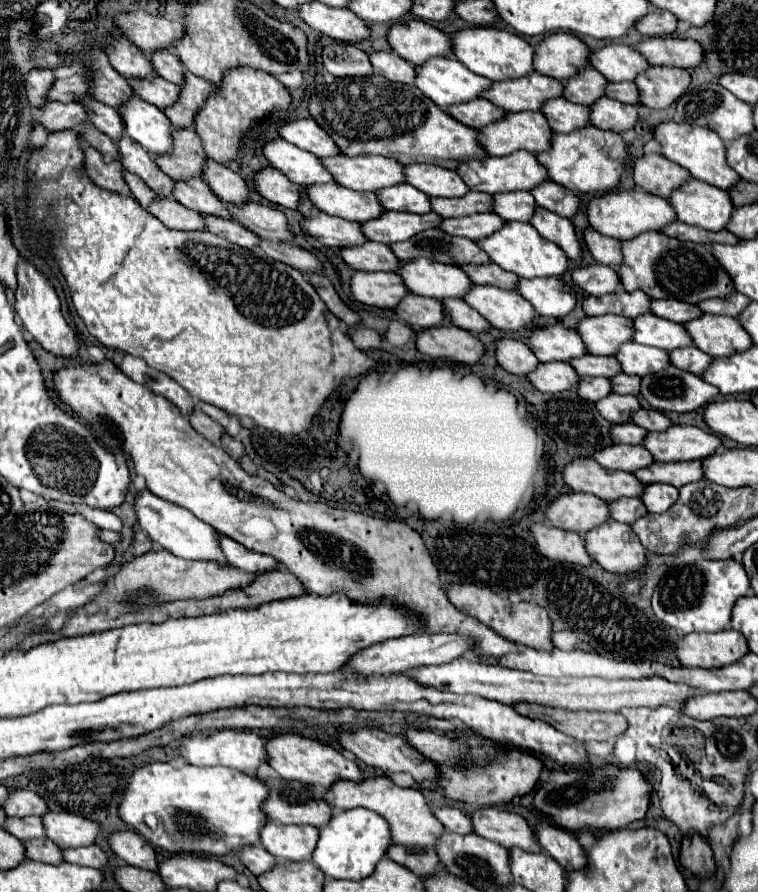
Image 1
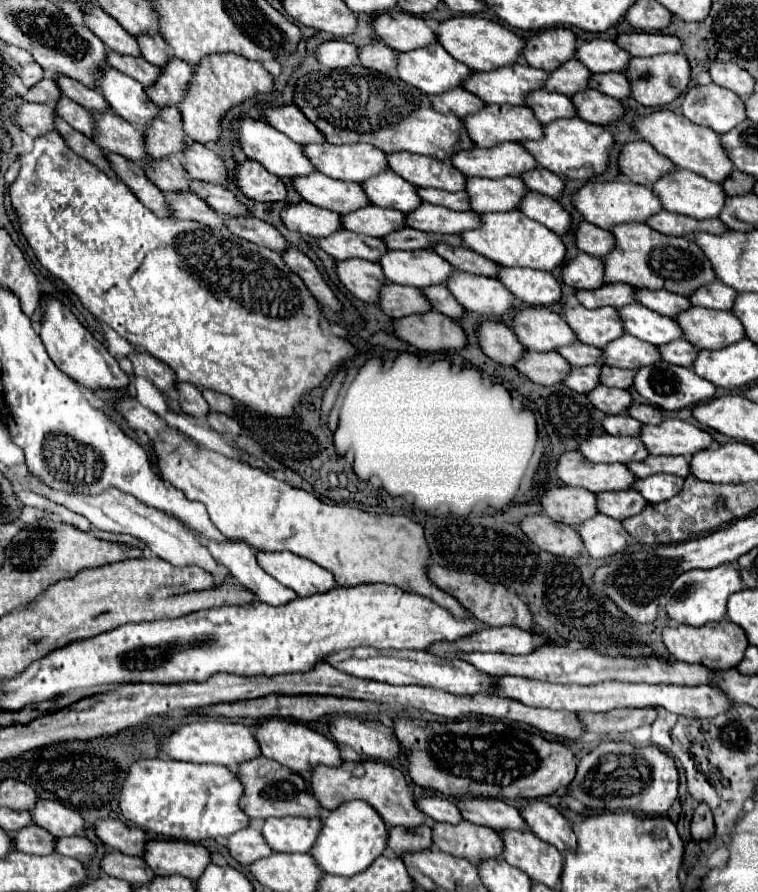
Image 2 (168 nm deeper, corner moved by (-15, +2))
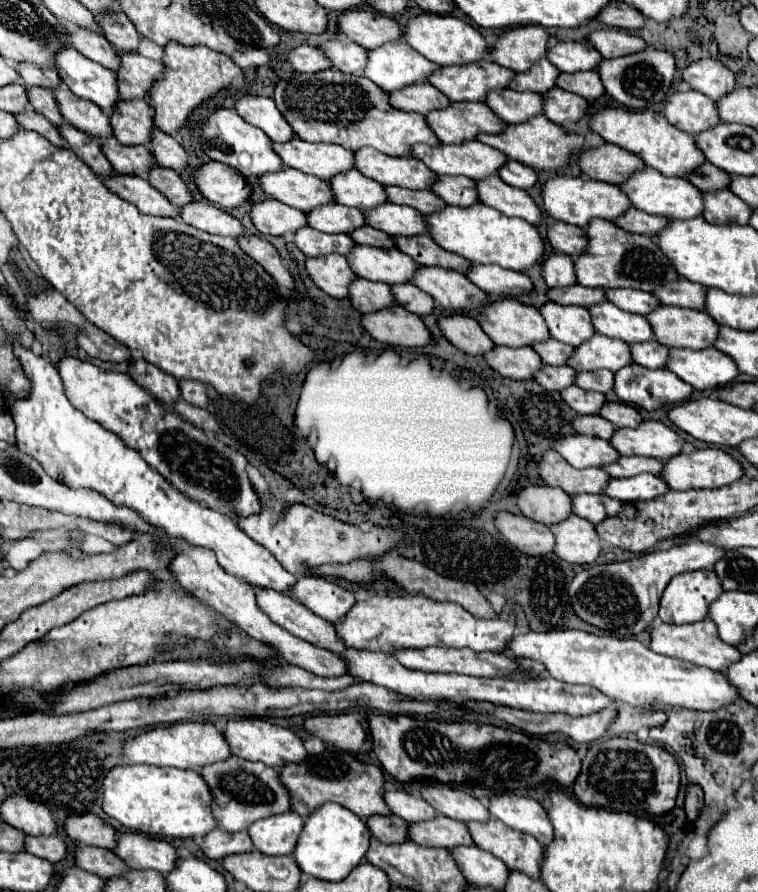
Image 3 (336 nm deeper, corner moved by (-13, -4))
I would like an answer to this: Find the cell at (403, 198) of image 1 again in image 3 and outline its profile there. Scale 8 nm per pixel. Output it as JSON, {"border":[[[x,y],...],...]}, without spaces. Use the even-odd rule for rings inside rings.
{"border":[[[349,169],[349,173],[339,173],[337,177],[331,177],[329,185],[333,201],[339,205],[367,211],[387,201],[383,185],[361,175],[357,169]]]}

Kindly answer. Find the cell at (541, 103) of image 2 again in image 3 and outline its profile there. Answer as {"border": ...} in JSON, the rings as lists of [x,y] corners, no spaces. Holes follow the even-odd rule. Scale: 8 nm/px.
{"border":[[[513,89],[489,93],[485,105],[489,105],[505,123],[523,123],[529,117],[543,113],[543,97],[539,93],[519,93]]]}

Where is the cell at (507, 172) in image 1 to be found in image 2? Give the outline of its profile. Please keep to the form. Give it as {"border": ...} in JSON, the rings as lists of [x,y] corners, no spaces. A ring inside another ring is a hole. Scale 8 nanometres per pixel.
{"border":[[[503,143],[491,149],[471,149],[459,151],[453,159],[453,165],[463,171],[467,177],[521,177],[531,169],[537,169],[535,157],[521,143]]]}

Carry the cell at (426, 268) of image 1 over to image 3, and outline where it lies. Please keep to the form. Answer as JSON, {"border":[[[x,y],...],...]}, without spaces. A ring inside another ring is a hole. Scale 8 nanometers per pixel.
{"border":[[[355,243],[353,253],[347,253],[347,261],[357,277],[369,281],[381,281],[387,285],[407,283],[417,269],[417,263],[395,247],[377,249]]]}

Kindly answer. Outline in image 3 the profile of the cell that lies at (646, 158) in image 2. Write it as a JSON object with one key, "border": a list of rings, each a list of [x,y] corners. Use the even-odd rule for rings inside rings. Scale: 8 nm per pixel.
{"border":[[[609,143],[599,147],[585,147],[577,157],[577,165],[587,177],[613,185],[623,183],[635,169],[645,167],[637,155]]]}

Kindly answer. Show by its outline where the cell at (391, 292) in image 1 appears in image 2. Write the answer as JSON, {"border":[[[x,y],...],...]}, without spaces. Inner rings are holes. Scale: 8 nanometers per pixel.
{"border":[[[347,259],[337,263],[337,275],[341,283],[361,301],[377,303],[379,301],[379,287],[389,283],[379,269],[379,263],[363,261],[363,259]]]}

